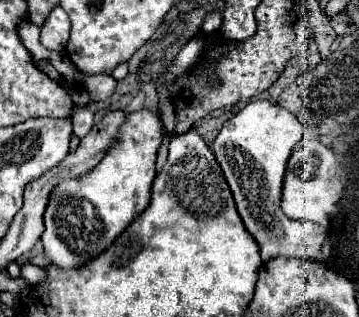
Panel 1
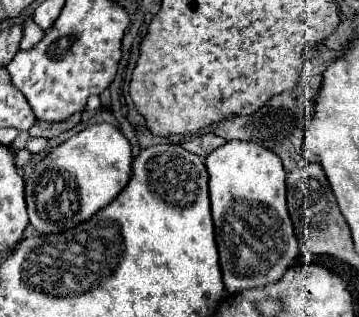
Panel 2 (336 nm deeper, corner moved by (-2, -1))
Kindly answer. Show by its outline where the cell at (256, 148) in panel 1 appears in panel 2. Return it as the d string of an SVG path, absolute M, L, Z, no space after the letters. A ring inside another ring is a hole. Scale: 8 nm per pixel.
M230 141L206 157L206 169L210 175L208 181L210 209L214 219L224 291L232 295L232 293L242 293L246 289L276 283L278 279L282 279L286 269L292 267L300 255L300 243L298 237L294 235L294 227L286 209L286 173L280 157L256 143Z

